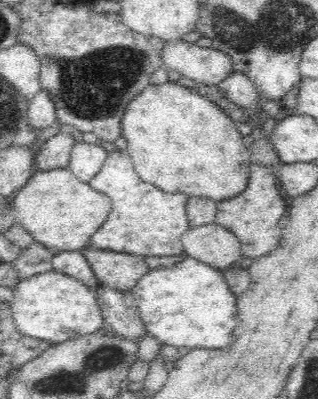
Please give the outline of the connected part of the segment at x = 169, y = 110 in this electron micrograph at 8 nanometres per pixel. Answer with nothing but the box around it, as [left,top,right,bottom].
[121,82,249,203]

